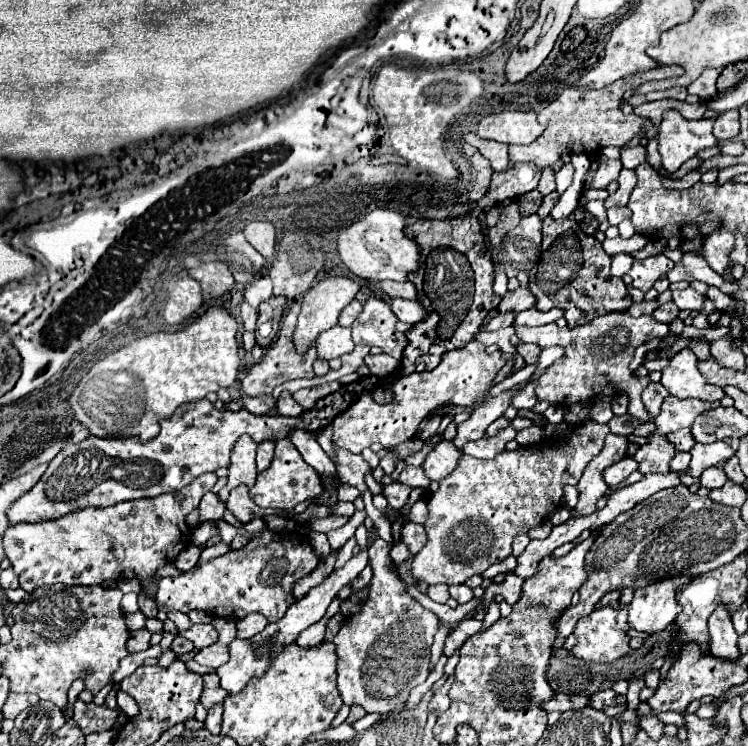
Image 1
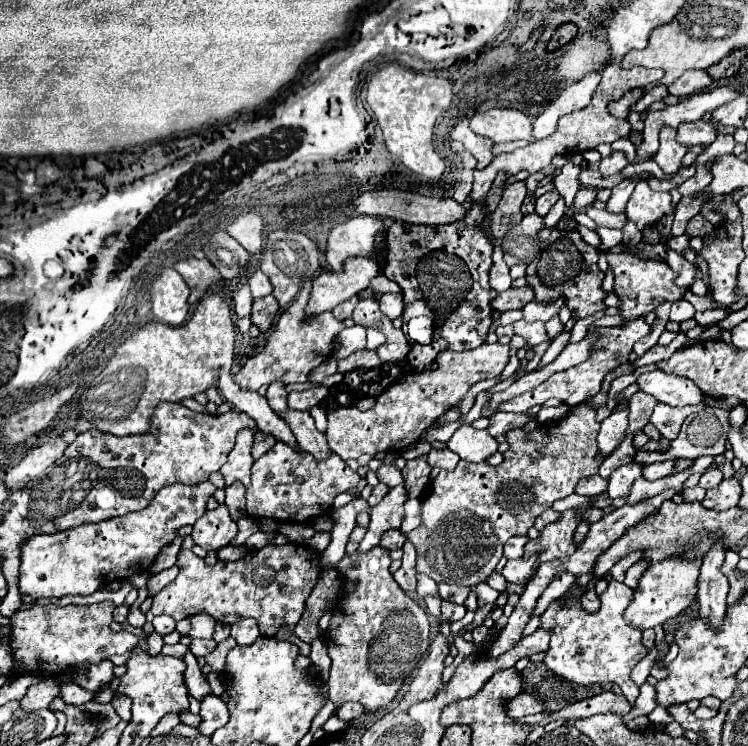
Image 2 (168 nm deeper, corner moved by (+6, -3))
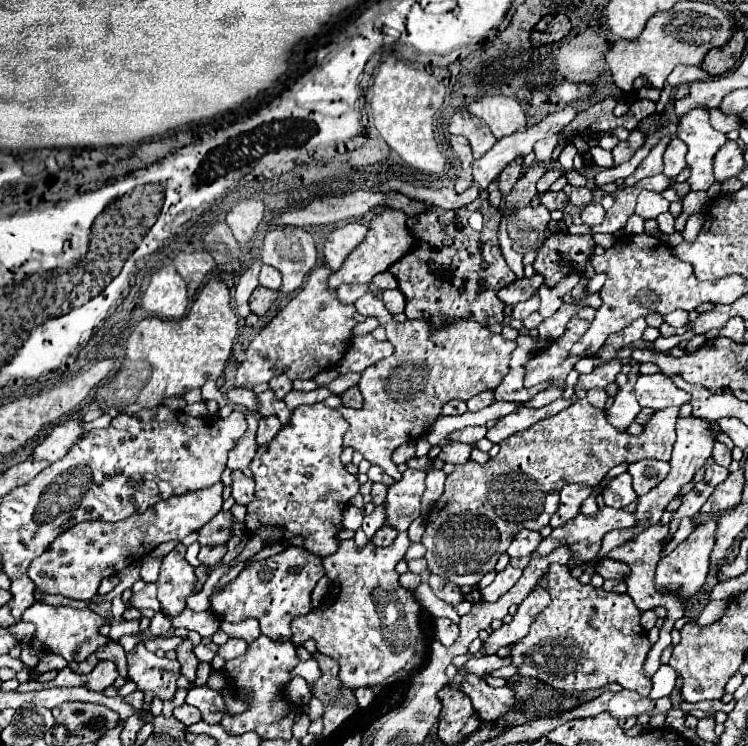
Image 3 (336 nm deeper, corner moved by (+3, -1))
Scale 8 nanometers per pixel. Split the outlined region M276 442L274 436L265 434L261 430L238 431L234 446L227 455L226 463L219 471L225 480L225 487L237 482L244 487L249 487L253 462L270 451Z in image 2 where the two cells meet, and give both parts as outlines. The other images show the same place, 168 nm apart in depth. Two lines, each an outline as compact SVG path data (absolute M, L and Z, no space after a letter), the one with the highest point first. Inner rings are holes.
M251 429L238 431L234 446L227 455L226 463L219 471L225 480L225 487L237 482L243 484L244 487L249 487L251 469L255 461L251 456L254 434L255 431Z
M256 430L253 436L253 445L251 448L251 456L255 461L258 458L264 456L266 452L270 451L270 448L274 447L277 440L270 434L265 434L261 430Z

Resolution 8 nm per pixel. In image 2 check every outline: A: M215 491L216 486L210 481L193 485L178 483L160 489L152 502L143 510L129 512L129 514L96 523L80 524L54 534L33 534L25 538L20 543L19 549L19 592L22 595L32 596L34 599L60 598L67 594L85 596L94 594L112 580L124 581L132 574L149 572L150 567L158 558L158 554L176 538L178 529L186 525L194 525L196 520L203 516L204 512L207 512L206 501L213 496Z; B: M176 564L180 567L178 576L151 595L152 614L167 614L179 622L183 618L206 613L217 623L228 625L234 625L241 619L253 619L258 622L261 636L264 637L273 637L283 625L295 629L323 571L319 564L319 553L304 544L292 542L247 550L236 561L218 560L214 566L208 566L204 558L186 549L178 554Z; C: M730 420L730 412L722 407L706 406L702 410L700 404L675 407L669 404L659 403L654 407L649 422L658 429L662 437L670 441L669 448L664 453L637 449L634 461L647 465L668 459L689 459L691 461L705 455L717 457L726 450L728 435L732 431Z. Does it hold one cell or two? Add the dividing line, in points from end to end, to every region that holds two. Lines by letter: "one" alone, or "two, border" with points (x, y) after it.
A: one
B: one
C: two, border (701, 410), (690, 413), (681, 423), (677, 435), (670, 441)

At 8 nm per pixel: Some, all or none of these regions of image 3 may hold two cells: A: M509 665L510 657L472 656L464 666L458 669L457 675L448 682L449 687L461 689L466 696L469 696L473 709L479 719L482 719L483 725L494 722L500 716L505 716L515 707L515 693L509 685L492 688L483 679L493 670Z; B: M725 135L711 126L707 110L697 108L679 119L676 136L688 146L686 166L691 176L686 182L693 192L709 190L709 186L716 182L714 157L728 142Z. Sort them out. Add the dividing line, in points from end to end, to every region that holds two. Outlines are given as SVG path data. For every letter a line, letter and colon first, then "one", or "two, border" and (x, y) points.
A: two, border (482, 677), (467, 671), (460, 679), (460, 688)
B: one

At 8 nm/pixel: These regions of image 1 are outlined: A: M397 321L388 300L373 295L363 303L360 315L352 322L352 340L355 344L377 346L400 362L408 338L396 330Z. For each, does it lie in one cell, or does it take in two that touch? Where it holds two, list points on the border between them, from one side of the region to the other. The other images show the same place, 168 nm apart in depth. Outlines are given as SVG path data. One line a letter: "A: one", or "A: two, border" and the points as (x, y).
A: one

